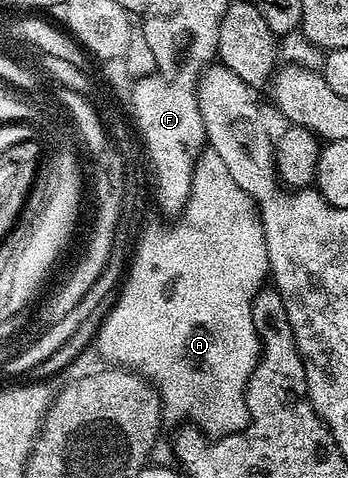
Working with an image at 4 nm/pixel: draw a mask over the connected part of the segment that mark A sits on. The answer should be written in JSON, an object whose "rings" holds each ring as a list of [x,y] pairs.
{"rings":[[[206,149],[202,151],[201,158],[198,159],[193,170],[191,194],[189,194],[187,205],[181,210],[180,215],[176,216],[175,221],[170,223],[173,224],[166,231],[157,231],[154,235],[147,236],[142,241],[137,256],[134,259],[132,256],[127,267],[127,274],[123,279],[123,286],[116,296],[117,303],[115,299],[104,321],[101,322],[101,328],[97,331],[95,351],[97,347],[98,353],[109,362],[106,364],[128,369],[140,375],[142,379],[149,380],[161,397],[161,405],[166,416],[174,415],[175,418],[181,419],[177,421],[192,421],[209,437],[233,435],[237,431],[242,431],[249,423],[245,386],[249,384],[251,373],[261,357],[261,337],[257,333],[257,327],[253,324],[253,302],[270,278],[267,241],[263,233],[261,216],[253,200],[249,198],[249,194],[239,185],[235,185],[231,173],[227,173],[227,165],[223,165],[223,160],[219,158],[219,153]]]}

